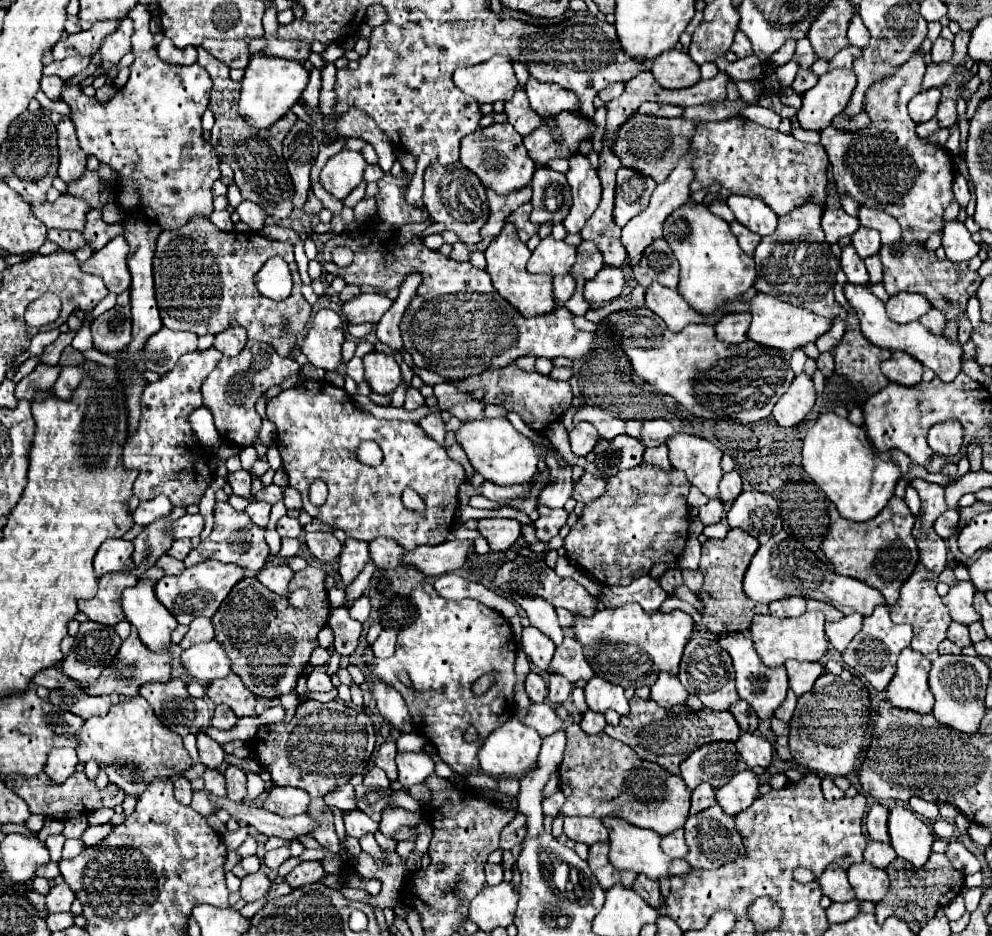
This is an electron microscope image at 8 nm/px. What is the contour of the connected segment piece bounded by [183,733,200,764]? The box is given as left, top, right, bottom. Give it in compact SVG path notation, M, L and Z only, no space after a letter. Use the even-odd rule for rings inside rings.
M189 733L189 735L185 736L183 738L183 744L187 749L187 751L189 752L190 757L193 760L193 763L194 764L199 763L200 757L199 757L197 745L196 745L196 734Z

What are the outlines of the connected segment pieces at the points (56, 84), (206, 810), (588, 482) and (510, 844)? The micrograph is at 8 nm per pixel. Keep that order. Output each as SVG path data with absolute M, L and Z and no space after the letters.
M53 75L41 77L41 91L43 91L49 99L57 101L57 99L61 97L61 89L63 89L63 79L61 79L61 77L53 77Z
M195 793L193 795L193 801L191 801L191 807L197 811L197 813L201 813L201 815L209 815L209 813L215 813L215 807L213 807L213 803L203 795L203 793Z
M585 473L577 481L577 485L573 487L573 497L575 497L575 501L583 501L587 505L587 503L595 501L597 497L601 497L605 493L605 489L607 489L605 479L599 479L599 477L591 475L591 473Z
M517 813L515 819L501 831L501 849L509 851L513 849L517 843L521 843L527 835L527 819L523 817L523 813Z

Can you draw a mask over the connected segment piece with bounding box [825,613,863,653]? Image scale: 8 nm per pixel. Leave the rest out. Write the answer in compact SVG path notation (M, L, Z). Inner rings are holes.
M853 613L853 615L847 615L843 617L841 621L835 621L835 623L827 623L825 625L825 631L827 631L827 637L831 641L831 645L843 653L847 649L847 645L851 643L851 639L859 633L861 629L861 615L859 613Z

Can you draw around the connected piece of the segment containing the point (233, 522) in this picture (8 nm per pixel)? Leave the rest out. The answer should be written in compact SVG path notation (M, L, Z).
M217 503L215 505L215 527L211 535L203 539L195 549L191 549L189 557L183 563L185 567L193 567L207 559L217 559L221 563L235 563L243 567L247 573L257 575L263 569L267 555L269 555L269 547L267 547L263 529L251 523L247 513L237 513L229 503Z

